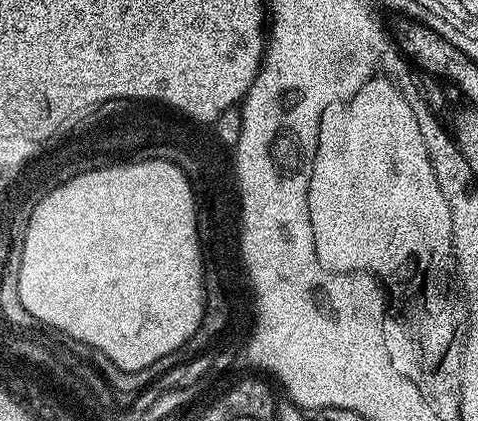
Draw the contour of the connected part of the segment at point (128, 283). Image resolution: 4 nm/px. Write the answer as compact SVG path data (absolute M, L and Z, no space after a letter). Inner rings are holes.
M163 159L151 161L150 163L130 163L124 169L108 169L99 174L89 174L87 177L83 177L83 175L80 174L76 178L72 178L68 182L54 187L54 189L49 191L49 193L38 202L37 206L34 207L33 214L30 215L29 227L26 228L25 245L24 249L21 251L21 267L17 281L17 290L20 292L22 307L24 307L34 319L38 319L42 323L58 323L60 325L59 329L69 329L76 333L76 337L90 339L95 352L99 355L101 353L101 355L108 360L107 364L109 366L117 365L118 367L122 367L122 371L126 371L127 373L142 371L142 367L150 367L150 363L158 363L158 359L162 359L166 355L170 355L174 351L181 349L181 347L192 338L194 331L198 331L198 327L204 318L204 303L206 300L204 291L204 260L201 257L200 241L196 237L199 231L197 229L196 199L193 193L193 186L193 183L188 180L188 175L185 174L175 162L171 159Z

